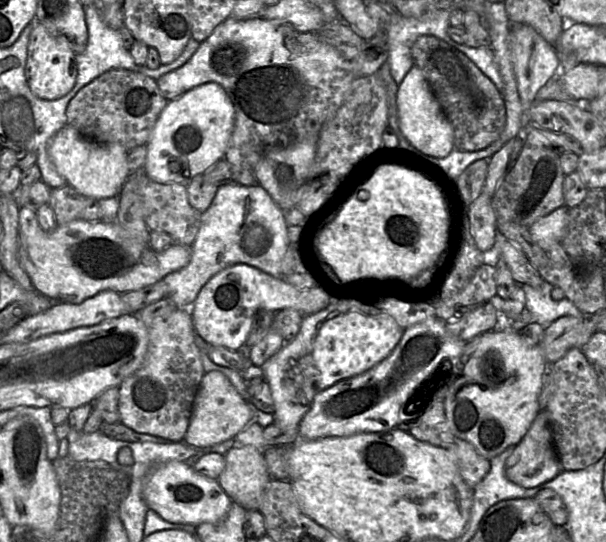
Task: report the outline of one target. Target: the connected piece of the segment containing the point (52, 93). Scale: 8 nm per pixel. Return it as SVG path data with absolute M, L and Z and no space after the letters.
M36 22L30 34L25 76L31 91L45 100L59 99L68 94L77 79L76 54L64 36L57 36L41 22Z

